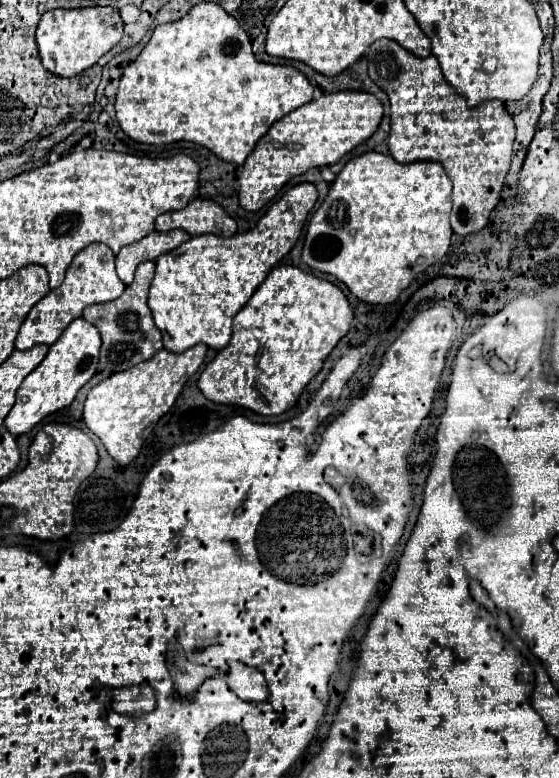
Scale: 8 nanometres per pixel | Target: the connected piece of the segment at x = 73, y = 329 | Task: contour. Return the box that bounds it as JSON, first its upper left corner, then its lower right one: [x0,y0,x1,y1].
[5,318,101,436]

